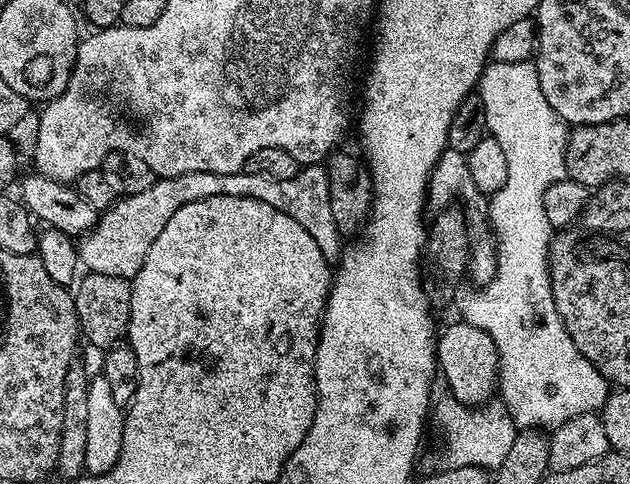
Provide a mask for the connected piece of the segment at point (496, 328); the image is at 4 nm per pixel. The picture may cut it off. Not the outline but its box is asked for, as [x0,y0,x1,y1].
[459,60,610,430]

